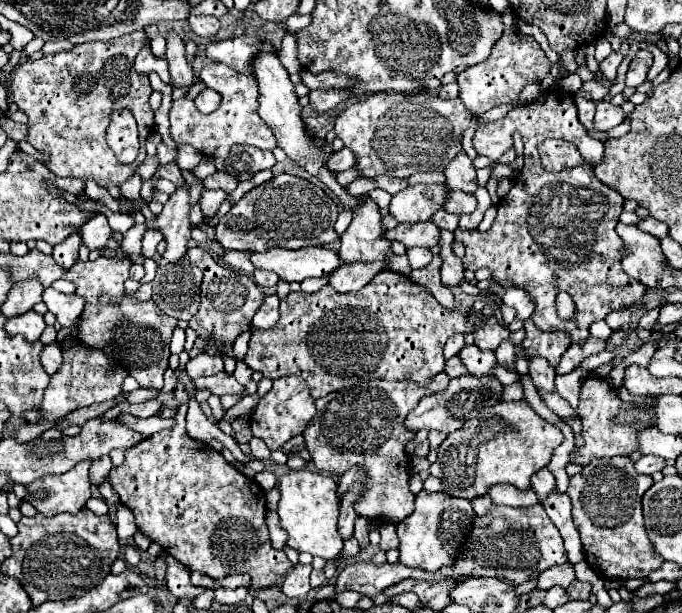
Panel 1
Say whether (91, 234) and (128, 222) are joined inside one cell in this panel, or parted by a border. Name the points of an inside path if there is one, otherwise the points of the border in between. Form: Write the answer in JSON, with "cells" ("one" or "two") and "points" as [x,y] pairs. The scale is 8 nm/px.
{"cells":"two","points":[[98,213],[106,215],[108,224],[110,225],[112,232]]}

